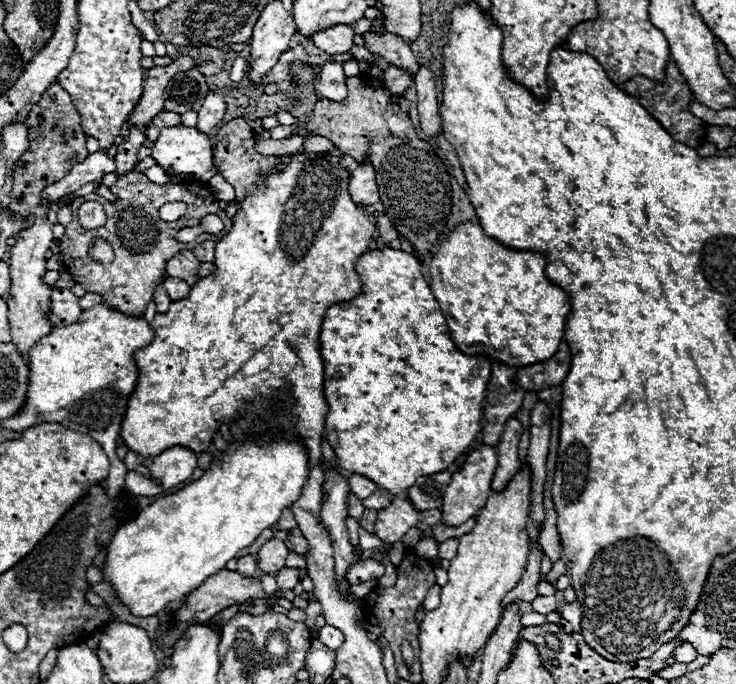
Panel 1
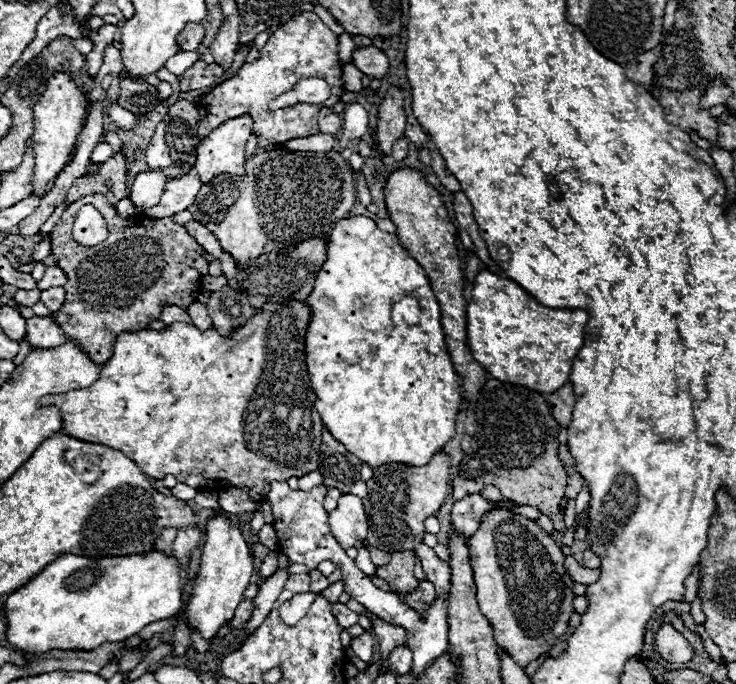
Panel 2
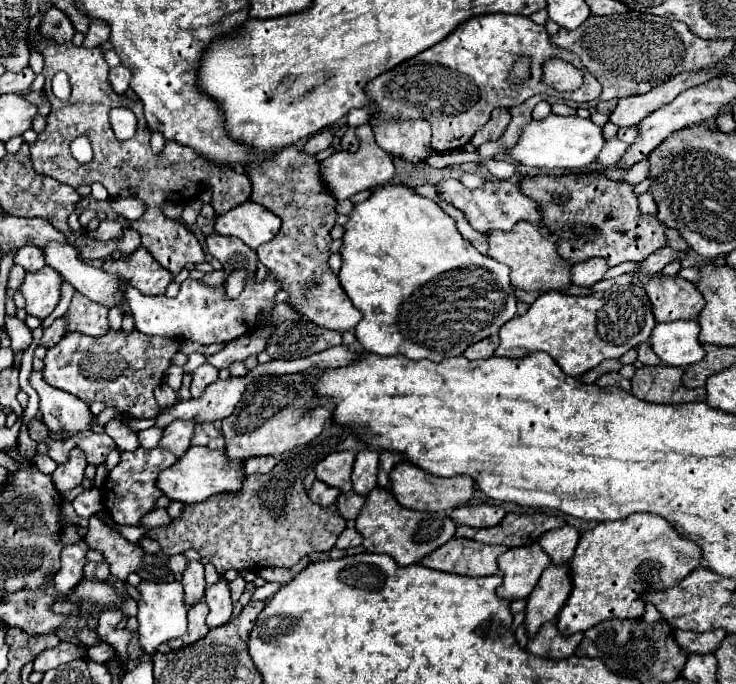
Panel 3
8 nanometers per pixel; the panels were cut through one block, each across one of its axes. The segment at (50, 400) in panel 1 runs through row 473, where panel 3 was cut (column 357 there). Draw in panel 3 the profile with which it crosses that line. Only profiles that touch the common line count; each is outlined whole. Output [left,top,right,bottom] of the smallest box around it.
[348,108,370,128]

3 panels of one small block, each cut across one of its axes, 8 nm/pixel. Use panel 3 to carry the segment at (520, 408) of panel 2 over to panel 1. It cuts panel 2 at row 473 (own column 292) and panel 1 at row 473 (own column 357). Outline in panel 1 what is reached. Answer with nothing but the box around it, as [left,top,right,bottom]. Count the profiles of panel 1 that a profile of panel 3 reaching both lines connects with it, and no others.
[408,472,450,510]

